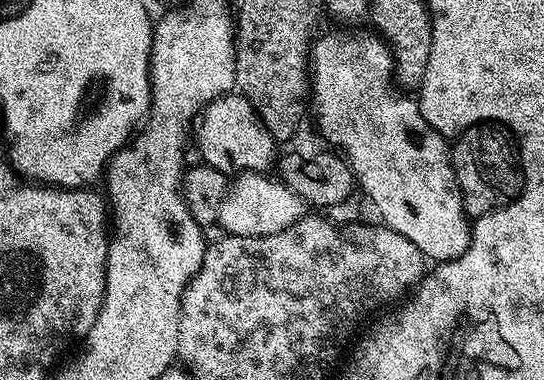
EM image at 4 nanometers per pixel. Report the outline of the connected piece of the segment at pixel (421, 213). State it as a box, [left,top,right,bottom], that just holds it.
[311,29,471,261]

